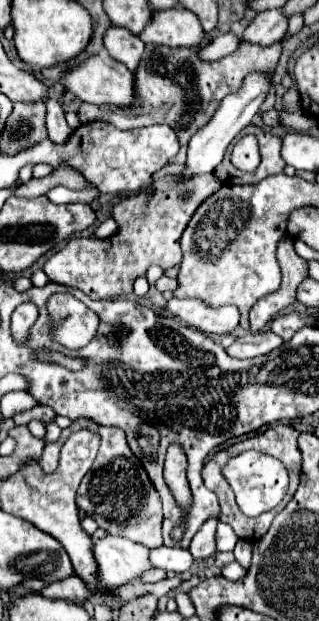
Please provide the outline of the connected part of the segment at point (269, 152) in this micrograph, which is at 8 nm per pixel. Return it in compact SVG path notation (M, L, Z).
M248 125L246 129L242 130L240 135L228 146L227 151L231 151L234 145L242 135L254 135L258 139L258 145L260 145L260 155L262 155L262 163L258 165L258 169L252 173L252 175L240 175L239 177L233 177L230 179L230 183L233 185L251 185L262 181L264 177L272 175L272 171L280 171L286 167L284 159L280 157L280 137L272 137L272 135L266 135L260 127L256 125Z

